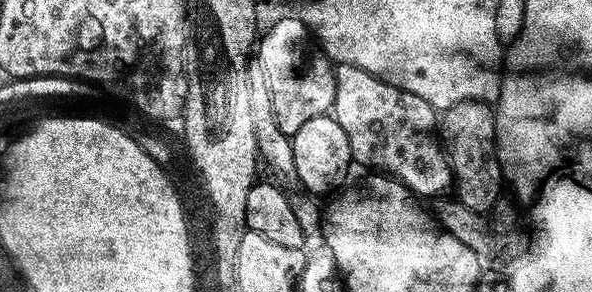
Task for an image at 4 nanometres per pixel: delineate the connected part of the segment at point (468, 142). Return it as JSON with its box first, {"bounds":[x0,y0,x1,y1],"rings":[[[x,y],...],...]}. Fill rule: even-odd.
{"bounds":[439,102,503,215],"rings":[[[460,102],[447,108],[439,118],[439,141],[453,169],[456,201],[467,204],[477,214],[488,215],[503,193],[494,107],[488,102]]]}

